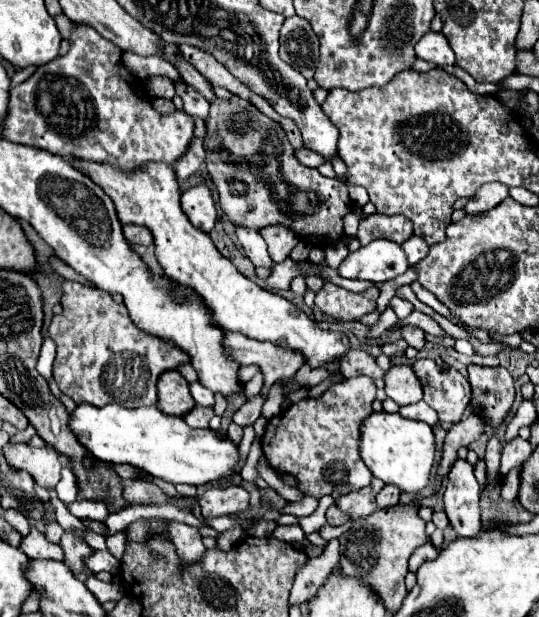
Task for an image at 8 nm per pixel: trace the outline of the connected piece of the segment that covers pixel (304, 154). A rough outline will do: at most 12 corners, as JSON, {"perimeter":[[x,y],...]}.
{"perimeter":[[308,148],[294,150],[298,162],[316,168],[322,156]]}

